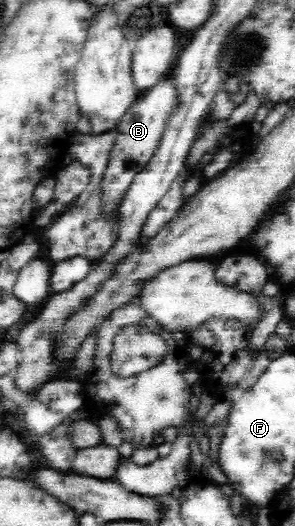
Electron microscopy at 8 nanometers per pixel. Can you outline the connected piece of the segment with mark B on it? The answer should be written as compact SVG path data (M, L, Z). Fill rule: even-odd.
M173 79L158 82L149 91L142 92L139 99L136 99L126 114L118 121L115 130L118 136L113 140L112 148L108 153L108 162L102 173L100 181L101 193L99 194L99 214L118 224L120 220L120 206L124 194L128 190L134 177L146 166L147 160L154 154L154 149L158 146L163 124L176 104L176 88Z

